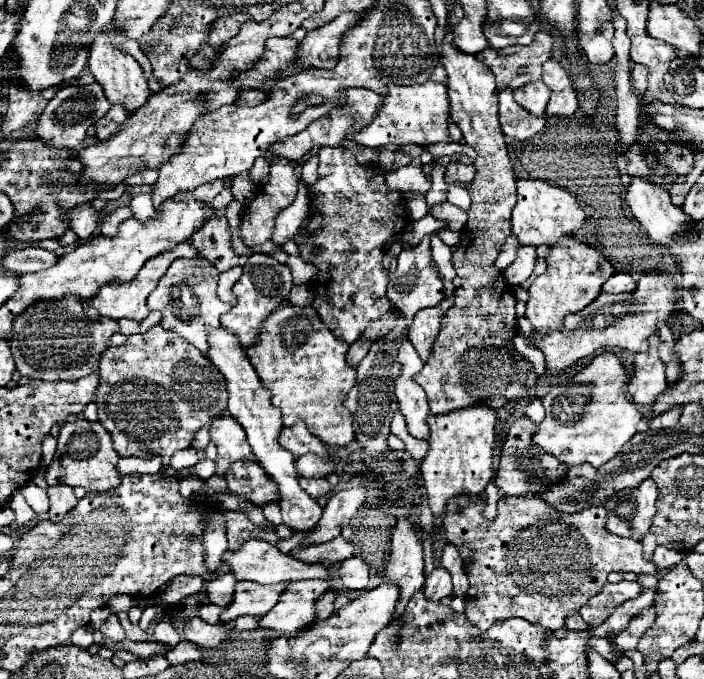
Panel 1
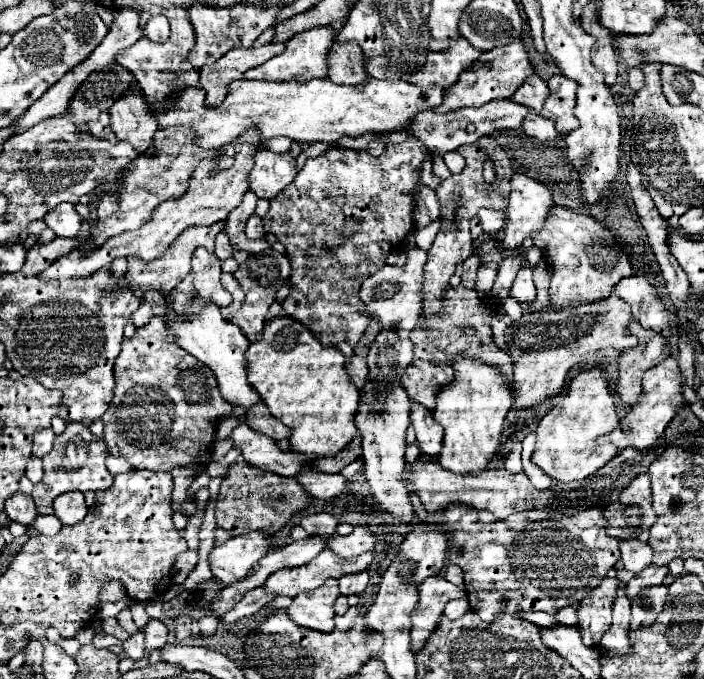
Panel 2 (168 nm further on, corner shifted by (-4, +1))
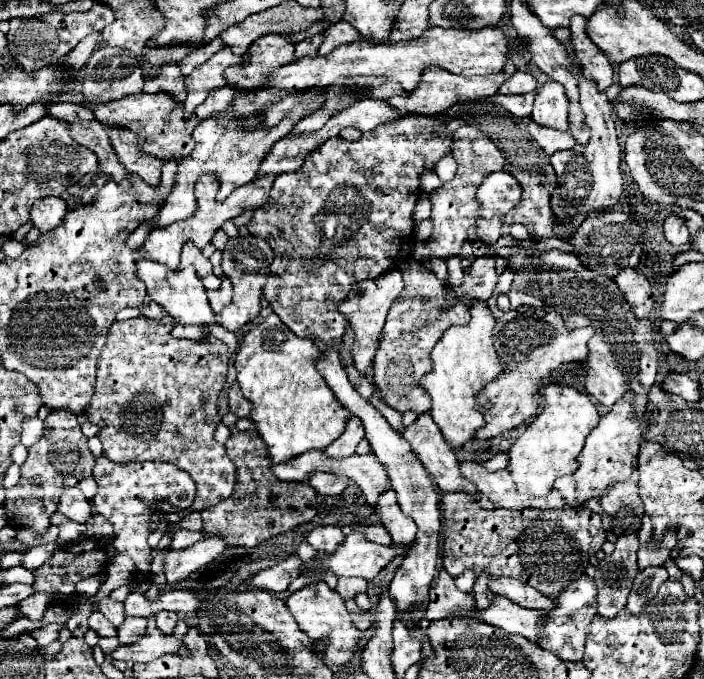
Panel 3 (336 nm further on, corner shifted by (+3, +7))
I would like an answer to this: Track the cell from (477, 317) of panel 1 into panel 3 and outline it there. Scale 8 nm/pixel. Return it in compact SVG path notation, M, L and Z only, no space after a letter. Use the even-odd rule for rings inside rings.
M408 259L408 263L402 269L404 275L404 291L396 299L396 303L390 307L386 325L380 333L380 347L378 347L378 359L374 359L374 385L382 393L382 399L396 409L398 413L416 411L416 413L428 413L430 401L428 393L420 389L420 379L430 371L430 351L442 337L444 329L452 325L468 325L468 305L454 301L454 307L450 311L442 311L444 303L448 301L446 295L446 283L438 281L436 275L426 267L420 265L414 259Z

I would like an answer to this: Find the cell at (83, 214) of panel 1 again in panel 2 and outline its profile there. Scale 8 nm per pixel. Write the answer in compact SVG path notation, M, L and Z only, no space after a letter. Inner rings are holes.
M61 203L59 207L55 207L55 211L51 211L51 215L45 217L45 223L49 225L49 229L55 231L57 237L67 237L67 239L77 237L81 229L81 217L75 211L73 203Z

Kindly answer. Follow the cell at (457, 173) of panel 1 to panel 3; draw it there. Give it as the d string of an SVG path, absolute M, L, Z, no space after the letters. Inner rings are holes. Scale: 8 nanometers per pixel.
M462 125L454 133L452 155L458 161L458 173L448 185L440 187L438 191L434 191L430 195L434 233L428 243L414 243L414 249L412 249L414 259L418 259L418 261L422 261L422 259L432 261L436 257L448 259L450 255L460 251L462 243L466 241L468 227L476 225L476 189L480 187L480 181L484 181L484 177L488 173L504 169L504 163L506 163L506 159L502 157L502 153L494 145L494 141L492 141L492 145L488 141L490 139L474 125Z

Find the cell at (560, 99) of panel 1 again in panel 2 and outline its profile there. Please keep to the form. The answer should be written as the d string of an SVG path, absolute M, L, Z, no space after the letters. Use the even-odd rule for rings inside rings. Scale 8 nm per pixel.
M553 75L549 81L549 99L543 105L541 115L555 121L559 133L567 135L577 127L575 119L575 81L567 79L565 75Z

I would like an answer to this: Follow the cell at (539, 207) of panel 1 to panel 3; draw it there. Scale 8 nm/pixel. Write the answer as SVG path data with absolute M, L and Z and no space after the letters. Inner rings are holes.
M506 171L490 173L480 185L476 201L480 205L476 237L482 243L494 243L500 237L502 217L520 201L520 185Z

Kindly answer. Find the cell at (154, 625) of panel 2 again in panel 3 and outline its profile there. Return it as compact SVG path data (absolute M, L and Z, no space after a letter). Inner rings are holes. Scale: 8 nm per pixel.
M126 617L122 625L118 625L118 639L124 645L130 645L132 641L138 641L146 633L148 619L144 617Z

